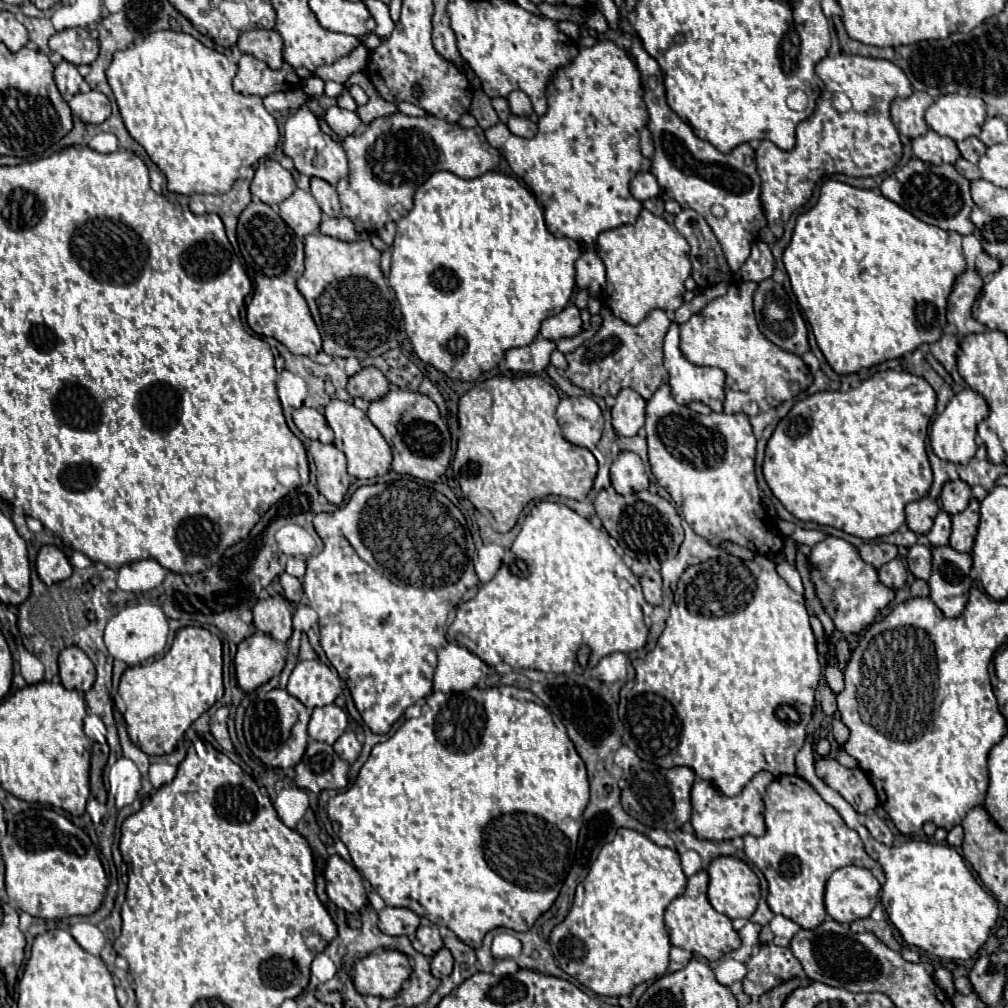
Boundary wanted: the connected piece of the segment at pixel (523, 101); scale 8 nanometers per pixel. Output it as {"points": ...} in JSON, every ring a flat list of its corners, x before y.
{"points":[[521,90,511,92,507,102,509,102,509,108,511,108,513,116,531,116,531,112,533,112,529,96,525,92,521,92]]}

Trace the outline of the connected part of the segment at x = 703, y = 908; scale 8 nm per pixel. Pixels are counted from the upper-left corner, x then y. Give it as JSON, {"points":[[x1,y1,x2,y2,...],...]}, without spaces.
{"points":[[705,870,693,874,687,882,685,894,675,898,667,910,665,910,665,926,671,936,671,944,685,948,693,954,705,956,709,962,719,960,727,952,733,952,741,946,739,934,733,930,731,920,723,914,719,914,707,900,707,884,709,884,709,874]]}

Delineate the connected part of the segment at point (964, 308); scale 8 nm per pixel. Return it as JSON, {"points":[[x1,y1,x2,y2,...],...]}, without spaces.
{"points":[[965,270,955,280,953,292,949,296,949,306,947,306,947,322,955,324,961,336,987,330,987,326,983,326,971,316,973,302,981,292,981,288,983,288,983,278,977,270]]}

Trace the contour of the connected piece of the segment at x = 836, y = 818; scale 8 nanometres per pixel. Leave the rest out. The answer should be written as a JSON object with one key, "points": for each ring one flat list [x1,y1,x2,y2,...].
{"points":[[777,776,765,792,765,824,767,824,767,832,761,838,755,836,745,836,745,856,749,862,753,862,763,876,769,882,769,908,775,914,783,914,787,918,791,918,793,922,797,922,801,928,817,928,825,918,827,918,827,910,823,904,823,896,825,896,825,882,827,878,843,866,855,864,855,866,863,866,863,868,877,868,877,862,873,858,869,858,869,854,865,854,865,846,861,846,861,838,855,830,851,830,843,818,839,816,839,812,829,806,813,788,811,784,807,784,801,776]]}

